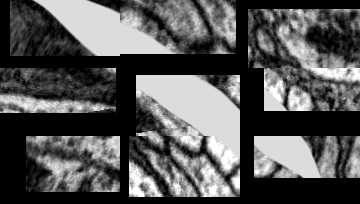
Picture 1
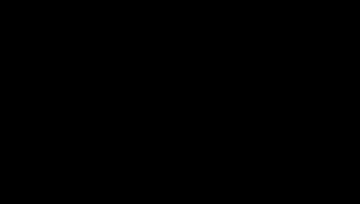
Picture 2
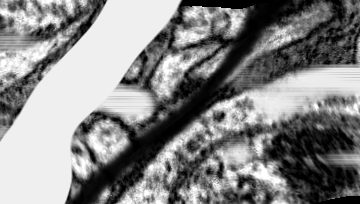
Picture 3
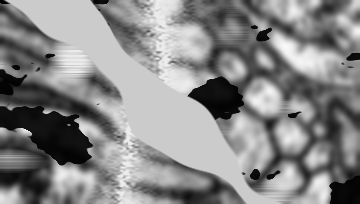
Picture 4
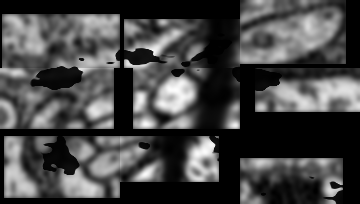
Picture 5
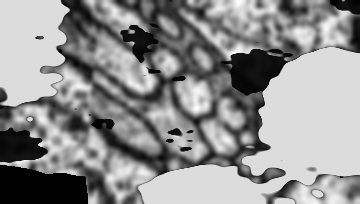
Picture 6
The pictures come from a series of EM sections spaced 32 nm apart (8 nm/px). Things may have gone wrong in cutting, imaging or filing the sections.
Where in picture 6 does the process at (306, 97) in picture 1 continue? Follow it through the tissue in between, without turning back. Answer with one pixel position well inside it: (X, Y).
(227, 110)

